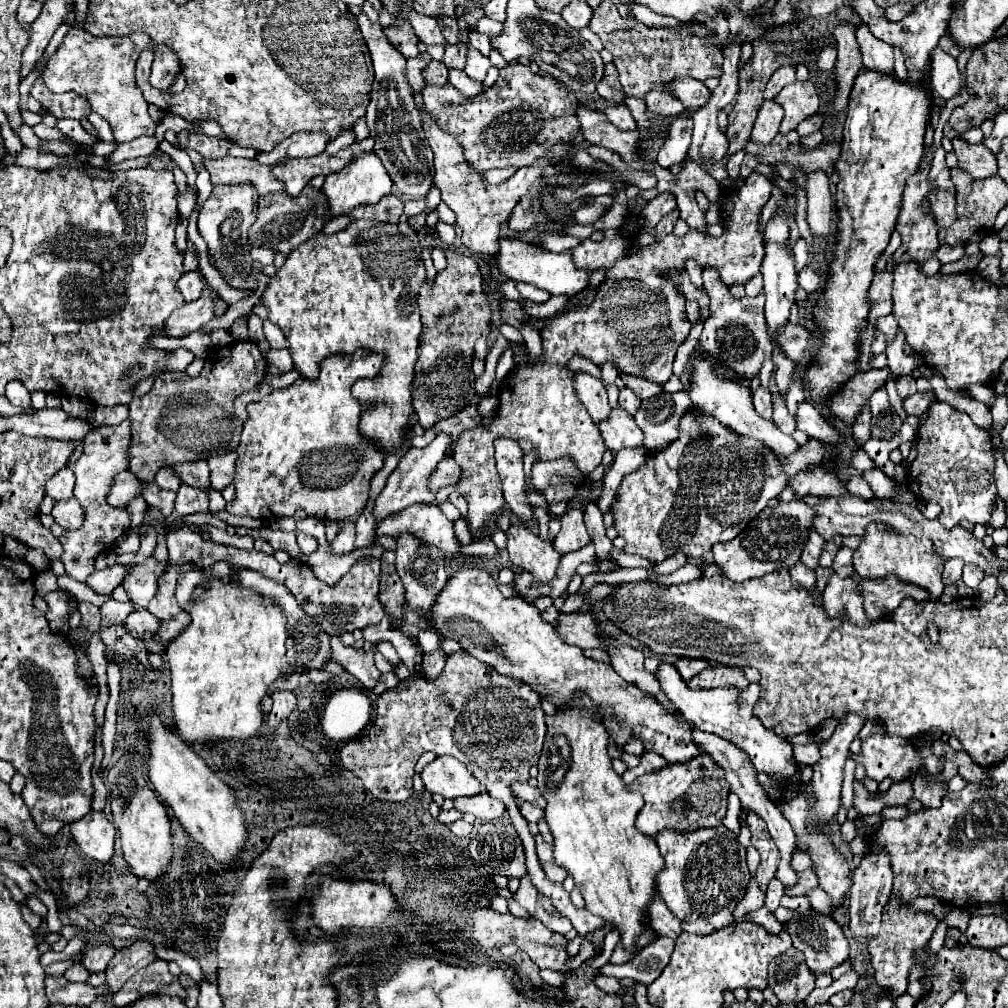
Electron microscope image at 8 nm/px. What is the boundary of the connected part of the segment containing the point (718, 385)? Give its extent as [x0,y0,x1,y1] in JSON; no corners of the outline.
[690,358,798,460]

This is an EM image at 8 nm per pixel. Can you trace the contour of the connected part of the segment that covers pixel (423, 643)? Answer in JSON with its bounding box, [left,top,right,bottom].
[418,626,442,652]

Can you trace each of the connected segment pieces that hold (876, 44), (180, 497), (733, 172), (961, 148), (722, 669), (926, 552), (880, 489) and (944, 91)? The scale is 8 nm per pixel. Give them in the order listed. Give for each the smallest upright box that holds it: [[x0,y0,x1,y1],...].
[[856,24,894,74],[166,484,208,524],[726,150,746,178],[952,136,998,178],[690,666,748,690],[854,524,944,600],[862,468,898,500],[930,48,962,100]]

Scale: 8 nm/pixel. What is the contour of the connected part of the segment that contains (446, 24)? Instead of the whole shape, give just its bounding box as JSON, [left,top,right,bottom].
[436,16,460,44]

